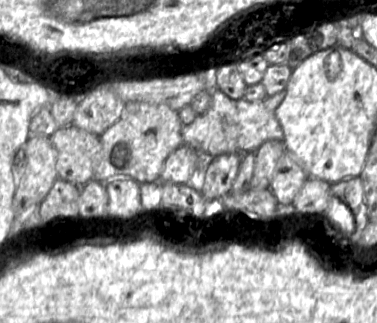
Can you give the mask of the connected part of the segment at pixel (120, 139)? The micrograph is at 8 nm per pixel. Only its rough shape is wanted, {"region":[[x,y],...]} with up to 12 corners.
{"region":[[125,103],[93,180],[159,181],[183,144],[178,111]]}

